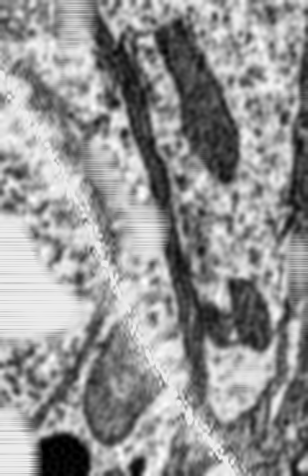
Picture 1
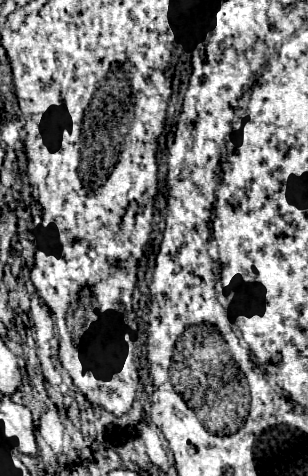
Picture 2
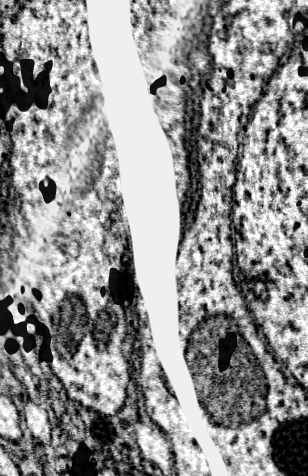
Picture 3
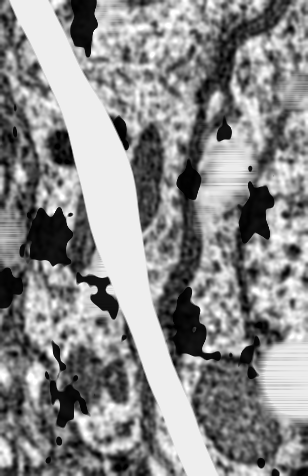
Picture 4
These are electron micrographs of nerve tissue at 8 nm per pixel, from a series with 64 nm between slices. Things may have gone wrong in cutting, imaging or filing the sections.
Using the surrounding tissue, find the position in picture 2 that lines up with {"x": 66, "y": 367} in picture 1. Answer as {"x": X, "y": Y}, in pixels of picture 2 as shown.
{"x": 264, "y": 353}

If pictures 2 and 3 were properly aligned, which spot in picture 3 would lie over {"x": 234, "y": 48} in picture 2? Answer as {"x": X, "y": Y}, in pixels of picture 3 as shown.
{"x": 261, "y": 34}

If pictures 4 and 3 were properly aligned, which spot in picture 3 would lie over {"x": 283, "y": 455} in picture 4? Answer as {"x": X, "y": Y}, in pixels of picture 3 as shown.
{"x": 272, "y": 417}

